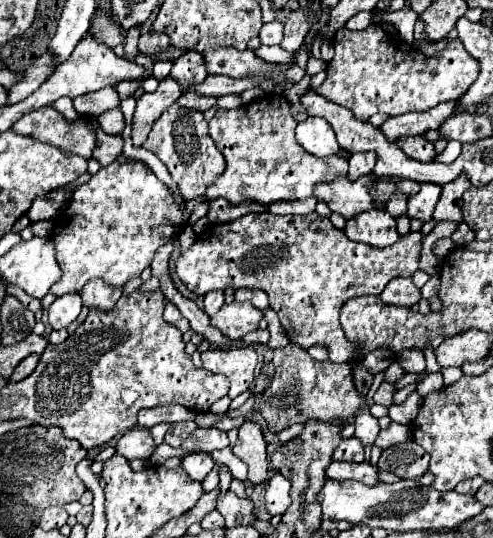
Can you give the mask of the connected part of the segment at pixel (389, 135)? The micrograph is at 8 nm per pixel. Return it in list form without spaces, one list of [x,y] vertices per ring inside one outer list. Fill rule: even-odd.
[[[448,101],[428,111],[412,111],[412,113],[404,113],[398,117],[388,117],[388,121],[380,125],[380,129],[384,131],[384,137],[388,141],[396,143],[400,137],[422,135],[428,129],[438,129],[442,121],[446,121],[452,115],[454,109],[456,109],[456,103]]]

